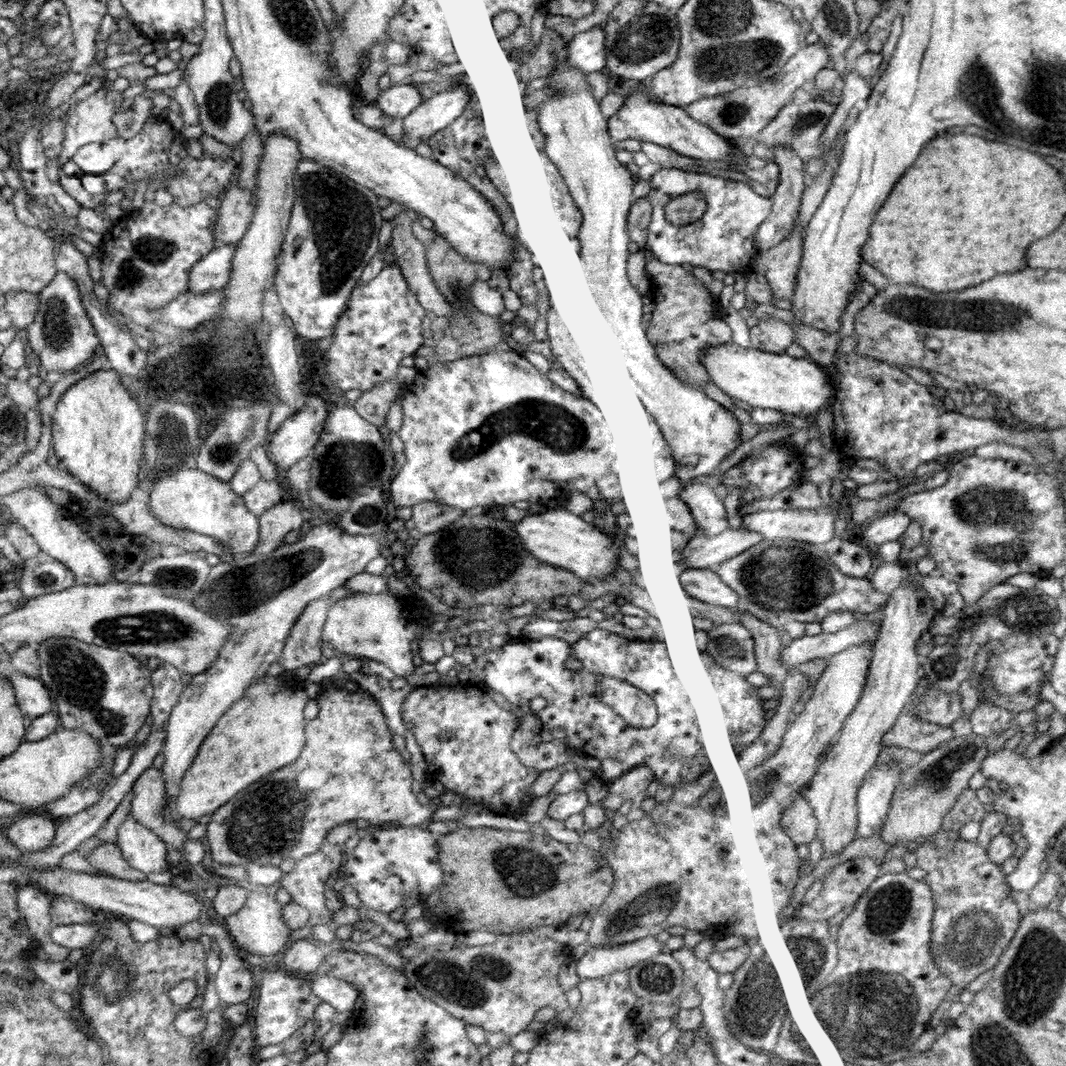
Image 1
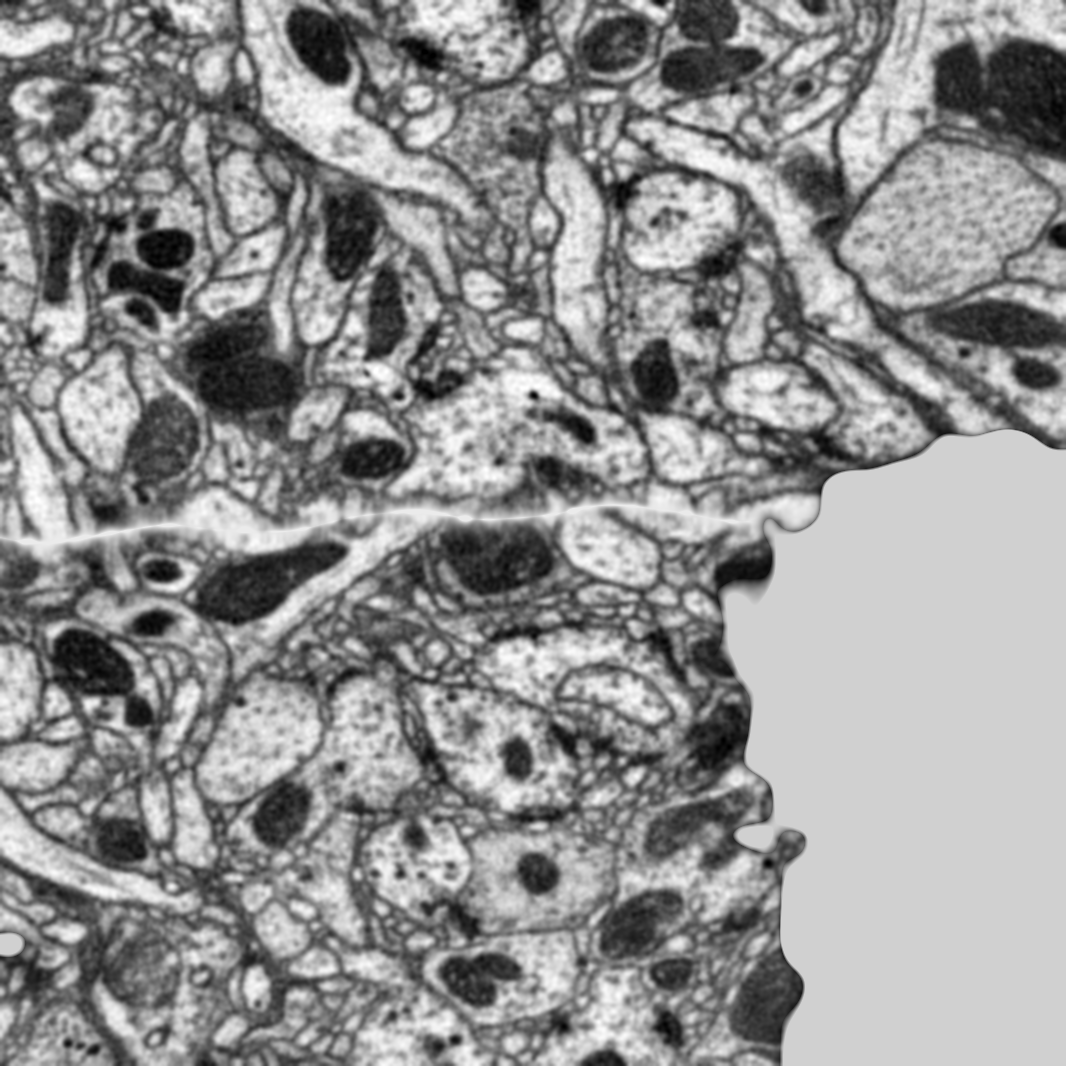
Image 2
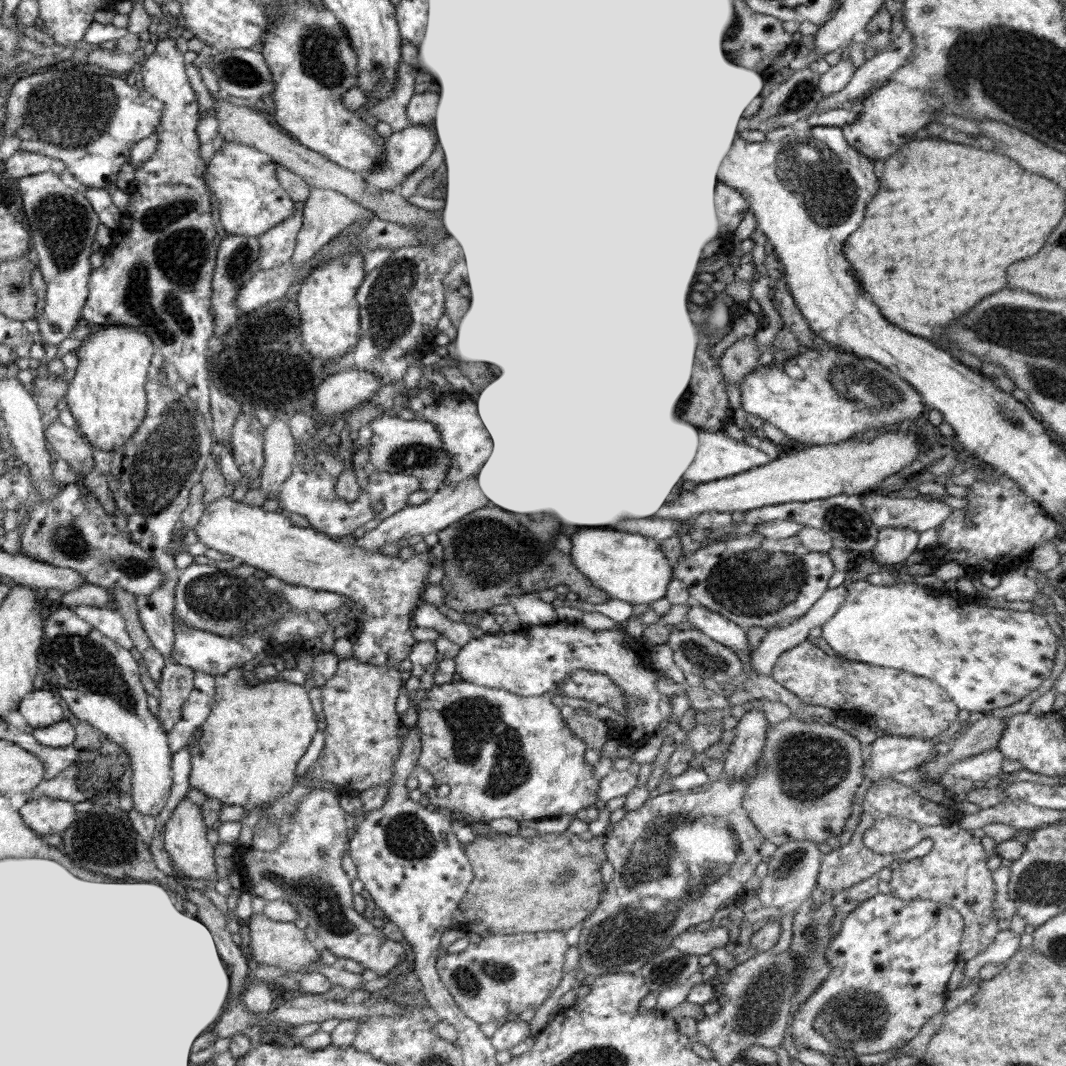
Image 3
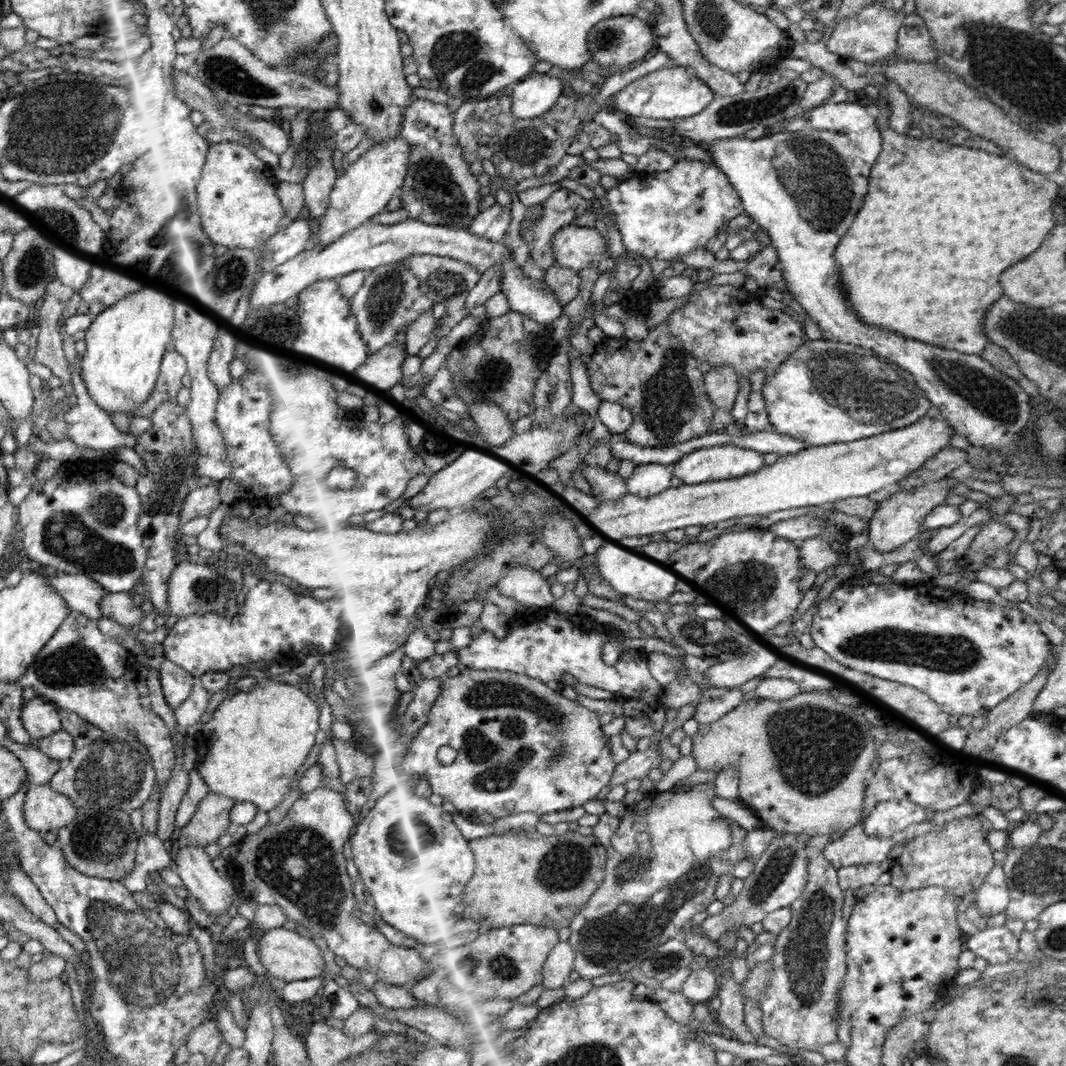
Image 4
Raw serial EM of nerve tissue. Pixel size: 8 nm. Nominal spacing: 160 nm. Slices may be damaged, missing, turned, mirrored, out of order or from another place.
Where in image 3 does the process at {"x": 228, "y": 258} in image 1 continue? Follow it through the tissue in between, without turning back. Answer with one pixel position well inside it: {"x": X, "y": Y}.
{"x": 277, "y": 247}

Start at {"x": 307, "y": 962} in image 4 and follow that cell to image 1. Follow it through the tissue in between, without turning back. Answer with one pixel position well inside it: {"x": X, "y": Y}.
{"x": 259, "y": 927}

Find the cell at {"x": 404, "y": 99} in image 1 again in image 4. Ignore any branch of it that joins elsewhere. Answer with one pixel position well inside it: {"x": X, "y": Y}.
{"x": 438, "y": 188}

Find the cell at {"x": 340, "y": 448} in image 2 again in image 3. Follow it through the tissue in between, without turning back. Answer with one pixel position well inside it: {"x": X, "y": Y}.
{"x": 411, "y": 447}

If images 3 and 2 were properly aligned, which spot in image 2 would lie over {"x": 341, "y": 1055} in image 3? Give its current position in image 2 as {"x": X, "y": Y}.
{"x": 347, "y": 1055}

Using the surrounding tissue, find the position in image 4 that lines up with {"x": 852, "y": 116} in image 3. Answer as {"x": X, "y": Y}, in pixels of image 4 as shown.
{"x": 849, "y": 113}

